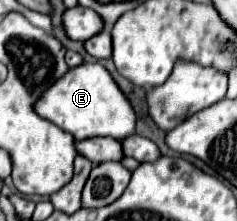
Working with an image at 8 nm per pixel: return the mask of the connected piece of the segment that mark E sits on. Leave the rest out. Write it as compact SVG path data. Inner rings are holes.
M82 62L80 66L70 68L38 98L38 102L34 102L34 110L40 118L70 132L76 140L92 136L110 136L122 140L134 134L136 126L136 116L130 102L120 92L108 70L98 62Z

